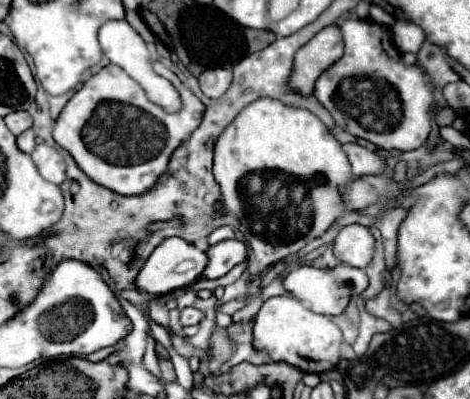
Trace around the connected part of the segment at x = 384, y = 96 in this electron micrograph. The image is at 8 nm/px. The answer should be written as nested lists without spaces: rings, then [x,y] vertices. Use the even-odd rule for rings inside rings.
[[[347,19],[339,29],[345,53],[319,77],[315,85],[315,97],[319,103],[331,113],[343,131],[363,137],[379,149],[409,151],[421,147],[431,129],[429,111],[433,105],[433,87],[425,71],[401,63],[401,53],[391,41],[391,31],[383,25]]]

